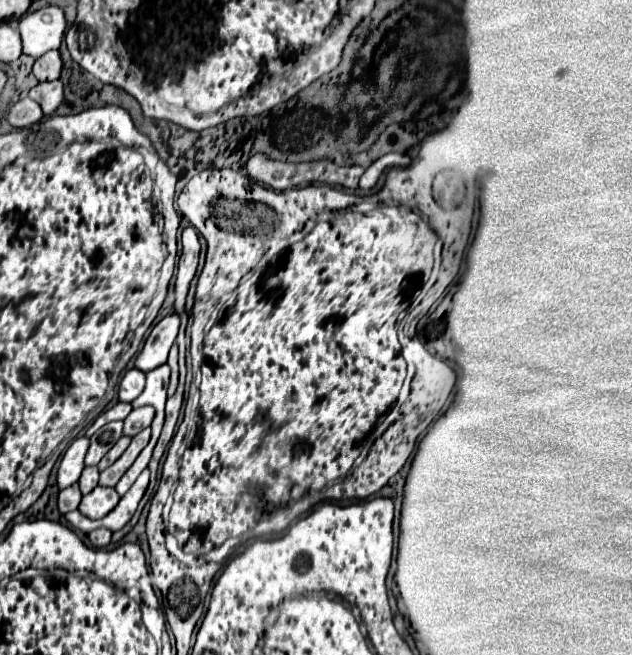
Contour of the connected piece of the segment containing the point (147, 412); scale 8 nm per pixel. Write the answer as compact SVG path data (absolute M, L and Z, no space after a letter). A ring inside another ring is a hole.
M154 407L132 409L132 413L124 421L124 435L128 435L128 437L138 435L142 429L150 427L152 419L154 419Z

